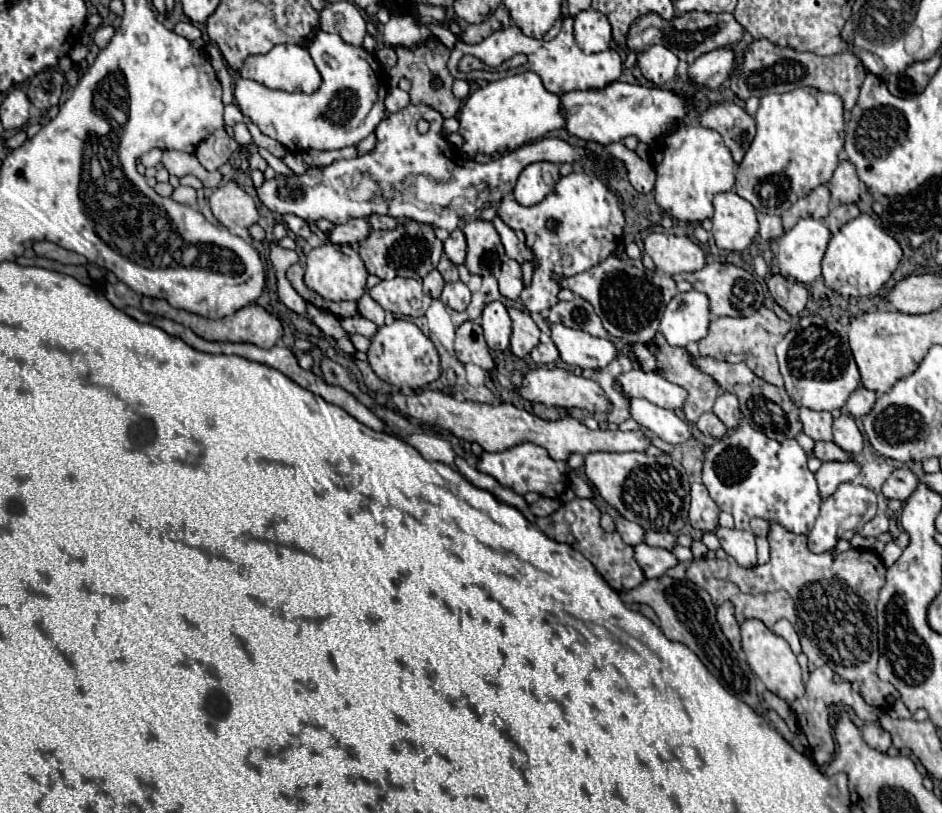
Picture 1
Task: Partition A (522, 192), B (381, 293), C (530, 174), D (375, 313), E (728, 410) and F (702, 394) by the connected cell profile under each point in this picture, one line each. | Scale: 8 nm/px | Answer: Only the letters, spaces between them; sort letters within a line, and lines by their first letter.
A C
B
D
E
F

